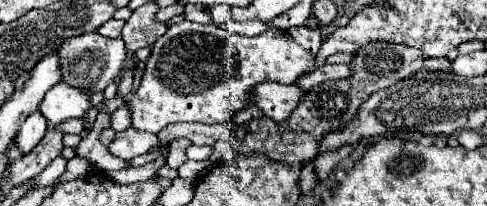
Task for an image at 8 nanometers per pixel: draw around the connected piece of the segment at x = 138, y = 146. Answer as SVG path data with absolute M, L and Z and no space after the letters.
M128 128L124 132L118 132L116 138L112 140L112 144L108 146L108 152L116 158L122 160L132 160L134 156L146 154L148 148L156 146L160 140L156 134L148 134L148 132L138 132L134 128Z

